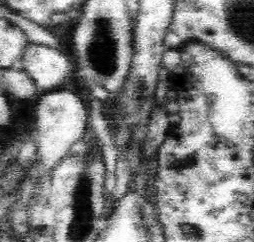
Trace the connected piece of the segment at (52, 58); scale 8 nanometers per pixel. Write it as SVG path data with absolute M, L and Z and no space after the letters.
M32 42L26 46L18 66L26 70L26 74L34 80L40 92L64 88L64 84L70 82L74 70L72 60L64 52Z

